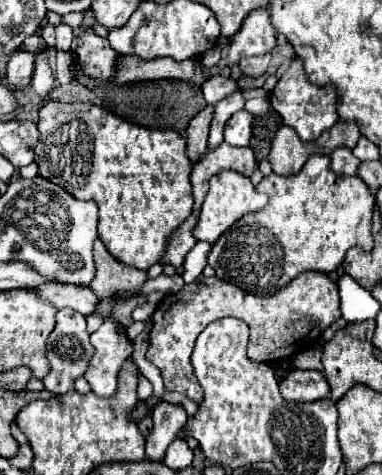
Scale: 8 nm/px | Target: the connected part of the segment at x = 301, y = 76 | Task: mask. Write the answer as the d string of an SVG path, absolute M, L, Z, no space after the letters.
M298 57L292 61L288 71L282 75L282 79L276 83L274 91L270 93L270 103L272 103L274 111L284 119L284 125L292 127L298 133L298 137L302 141L314 141L316 137L320 137L322 131L330 129L338 121L336 101L338 101L338 97L336 97L334 87L318 87L308 81L308 77L302 69L302 61Z

